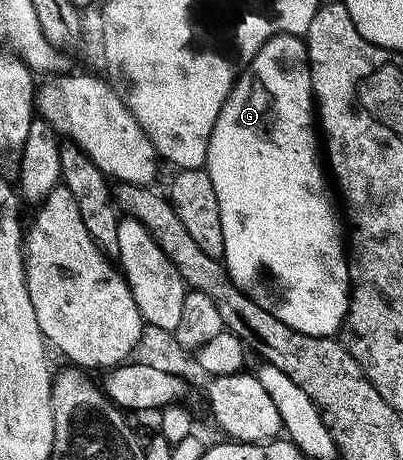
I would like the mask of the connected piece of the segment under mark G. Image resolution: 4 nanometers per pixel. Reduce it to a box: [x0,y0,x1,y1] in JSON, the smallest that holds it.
[204,33,350,337]

